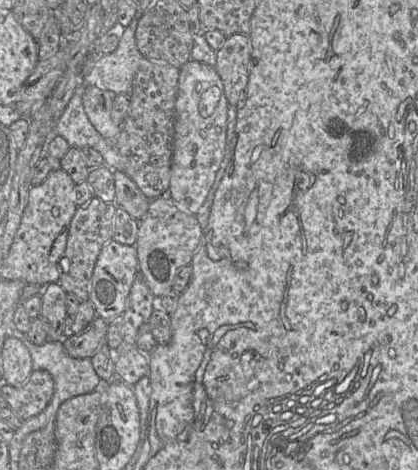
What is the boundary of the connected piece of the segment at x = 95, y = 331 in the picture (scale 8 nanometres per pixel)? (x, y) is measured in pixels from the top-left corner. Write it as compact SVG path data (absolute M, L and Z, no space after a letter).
M97 316L81 334L74 334L64 339L64 348L73 358L91 358L96 350L105 343L107 329L108 321Z

